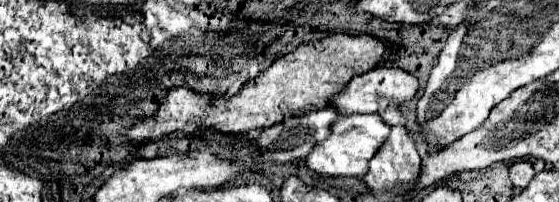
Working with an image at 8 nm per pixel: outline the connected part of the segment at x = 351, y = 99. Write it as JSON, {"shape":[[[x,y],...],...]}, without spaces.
{"shape":[[[378,67],[378,69],[372,69],[364,75],[358,75],[354,77],[350,83],[348,83],[348,89],[344,93],[340,93],[340,97],[336,97],[336,101],[332,101],[332,107],[340,107],[342,113],[350,115],[350,113],[378,113],[378,101],[380,99],[390,99],[394,101],[394,105],[402,105],[402,103],[408,103],[416,97],[420,89],[420,83],[418,79],[400,69],[400,67]]]}

